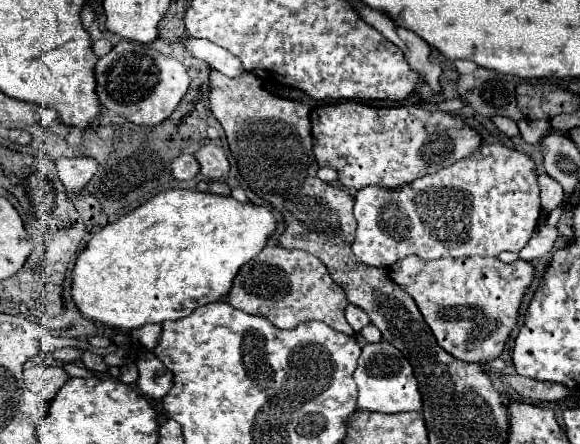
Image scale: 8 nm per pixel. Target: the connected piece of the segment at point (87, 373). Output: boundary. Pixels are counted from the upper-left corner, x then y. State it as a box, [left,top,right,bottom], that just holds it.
[63,363,98,378]

